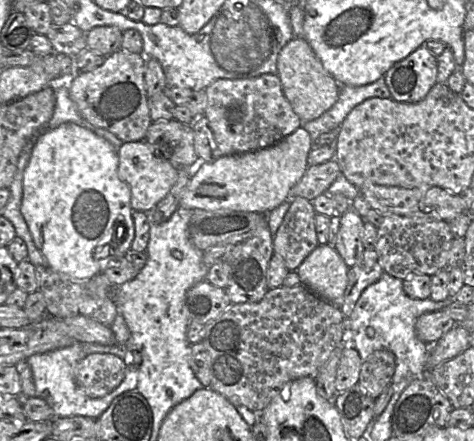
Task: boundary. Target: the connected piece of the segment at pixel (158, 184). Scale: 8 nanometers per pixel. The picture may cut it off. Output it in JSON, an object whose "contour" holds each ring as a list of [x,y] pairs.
{"contour":[[[145,140],[125,142],[118,149],[118,175],[131,191],[134,211],[149,212],[162,200],[177,180],[179,169],[164,157],[155,157],[153,146]]]}

